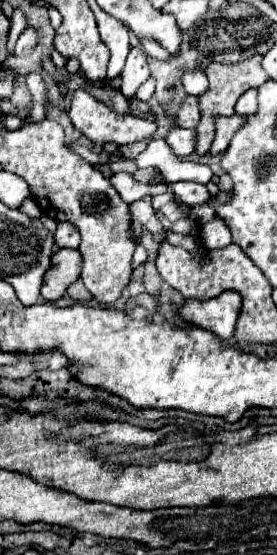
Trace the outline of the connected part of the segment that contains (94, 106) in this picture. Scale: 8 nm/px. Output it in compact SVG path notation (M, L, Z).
M76 90L74 98L72 98L72 108L68 110L68 116L72 120L72 124L86 136L90 138L94 144L104 146L106 142L116 142L118 146L122 144L132 144L132 142L142 142L142 140L152 140L152 134L156 132L156 124L136 118L136 116L120 116L116 112L112 112L108 106L104 106L102 102L98 102L94 96L90 96L84 90Z

